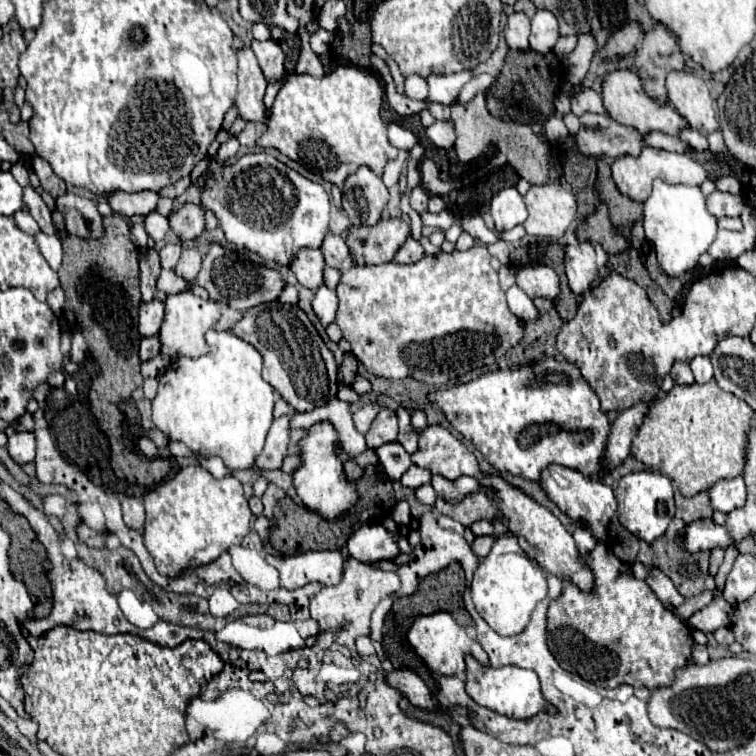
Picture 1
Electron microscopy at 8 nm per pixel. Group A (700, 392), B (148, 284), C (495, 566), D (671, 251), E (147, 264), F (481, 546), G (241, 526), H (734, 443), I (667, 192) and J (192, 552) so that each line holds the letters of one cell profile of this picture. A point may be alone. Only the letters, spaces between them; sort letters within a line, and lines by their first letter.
A H
B E
C
D I
F
G J

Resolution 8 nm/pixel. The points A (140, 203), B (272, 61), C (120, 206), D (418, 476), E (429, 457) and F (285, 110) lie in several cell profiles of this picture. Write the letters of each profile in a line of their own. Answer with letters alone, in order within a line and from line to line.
A C
B
D
E
F

